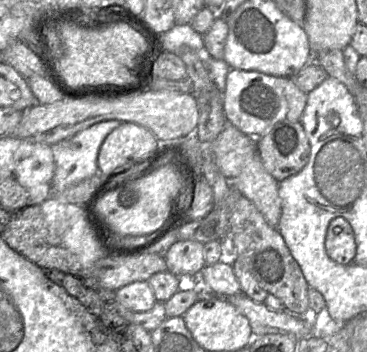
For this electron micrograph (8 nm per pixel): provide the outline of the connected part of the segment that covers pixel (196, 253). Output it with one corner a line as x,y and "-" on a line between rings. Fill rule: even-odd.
179,240
168,250
165,260
171,273
180,278
197,280
206,266
204,243

